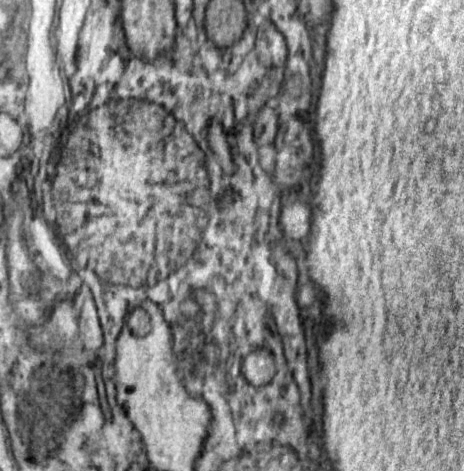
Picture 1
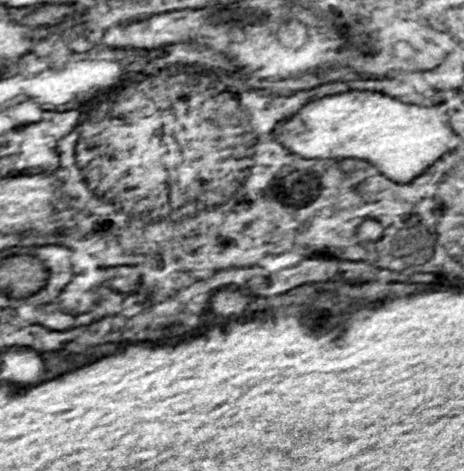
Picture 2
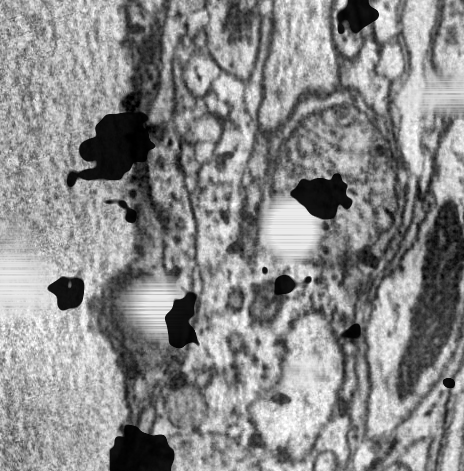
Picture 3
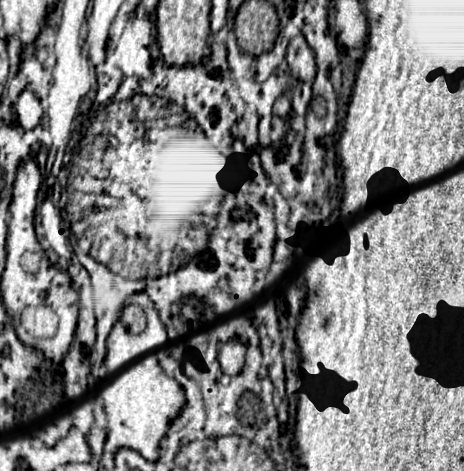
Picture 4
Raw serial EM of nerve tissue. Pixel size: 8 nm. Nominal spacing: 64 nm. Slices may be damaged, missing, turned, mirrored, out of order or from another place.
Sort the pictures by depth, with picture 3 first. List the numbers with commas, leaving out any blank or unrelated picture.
3, 2, 4, 1

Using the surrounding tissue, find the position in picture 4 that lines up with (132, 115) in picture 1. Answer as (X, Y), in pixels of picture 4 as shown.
(154, 112)

